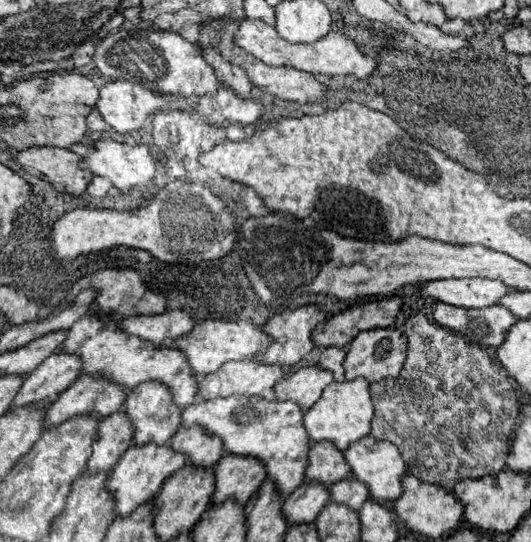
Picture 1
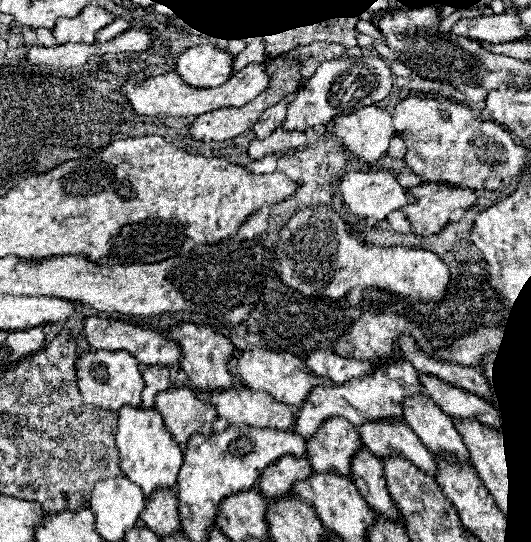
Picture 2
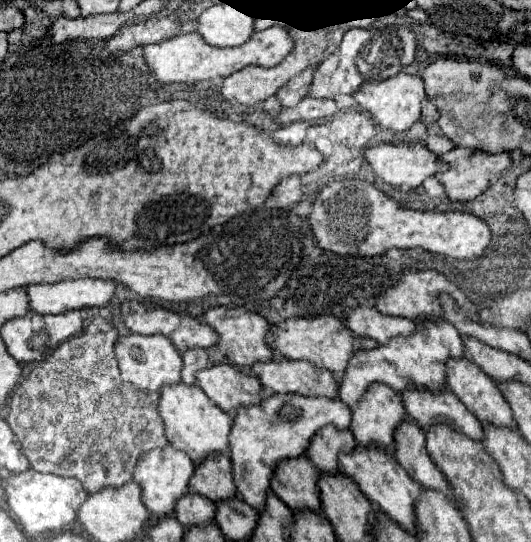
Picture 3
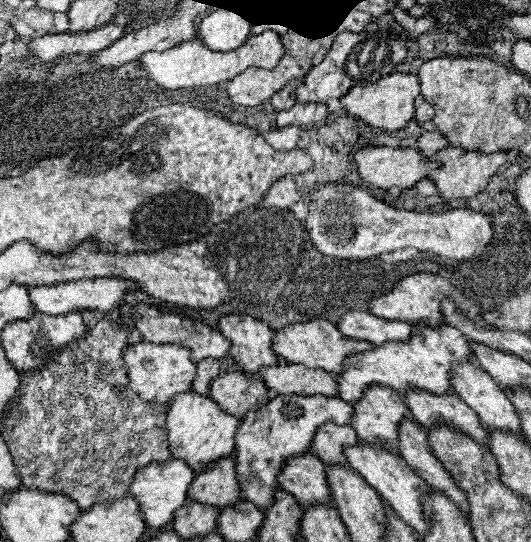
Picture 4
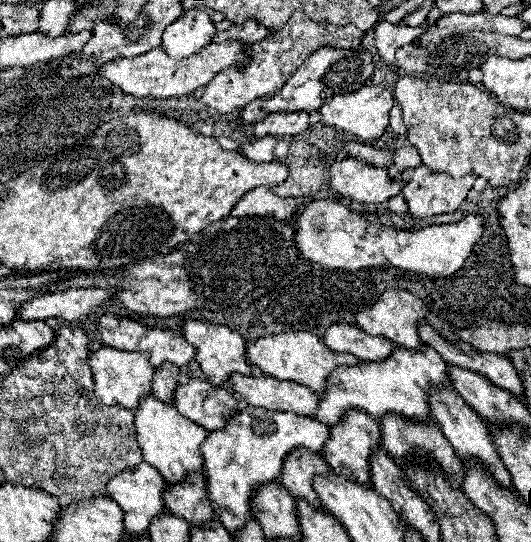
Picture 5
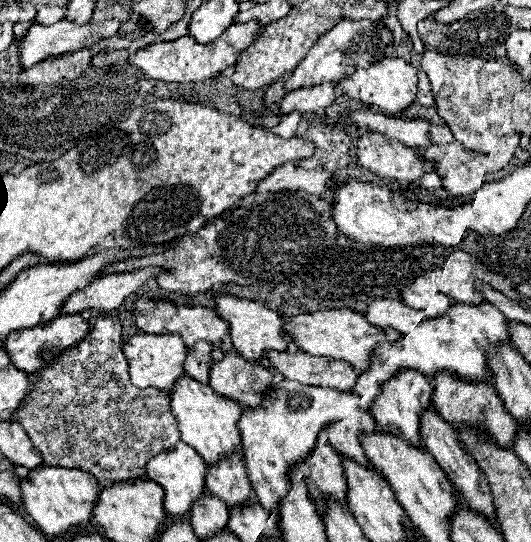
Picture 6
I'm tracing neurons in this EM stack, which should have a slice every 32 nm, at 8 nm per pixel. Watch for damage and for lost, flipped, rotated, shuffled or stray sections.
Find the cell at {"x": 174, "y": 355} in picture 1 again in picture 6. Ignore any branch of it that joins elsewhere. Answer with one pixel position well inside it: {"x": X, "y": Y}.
{"x": 459, "y": 341}

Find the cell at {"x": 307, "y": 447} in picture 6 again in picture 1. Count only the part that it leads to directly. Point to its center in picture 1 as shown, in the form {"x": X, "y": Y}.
{"x": 271, "y": 430}

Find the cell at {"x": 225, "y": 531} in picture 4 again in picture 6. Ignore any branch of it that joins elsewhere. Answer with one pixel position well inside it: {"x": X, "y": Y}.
{"x": 253, "y": 523}

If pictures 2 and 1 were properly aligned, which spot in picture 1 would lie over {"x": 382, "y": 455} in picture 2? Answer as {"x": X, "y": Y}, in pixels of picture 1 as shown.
{"x": 97, "y": 420}

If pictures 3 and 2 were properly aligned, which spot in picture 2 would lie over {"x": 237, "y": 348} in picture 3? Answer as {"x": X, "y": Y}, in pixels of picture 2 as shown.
{"x": 201, "y": 370}

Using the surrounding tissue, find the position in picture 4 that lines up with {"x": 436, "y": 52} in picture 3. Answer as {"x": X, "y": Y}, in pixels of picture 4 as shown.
{"x": 433, "y": 50}

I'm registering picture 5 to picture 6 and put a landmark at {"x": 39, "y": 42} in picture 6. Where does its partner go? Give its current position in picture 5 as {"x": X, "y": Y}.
{"x": 5, "y": 57}

